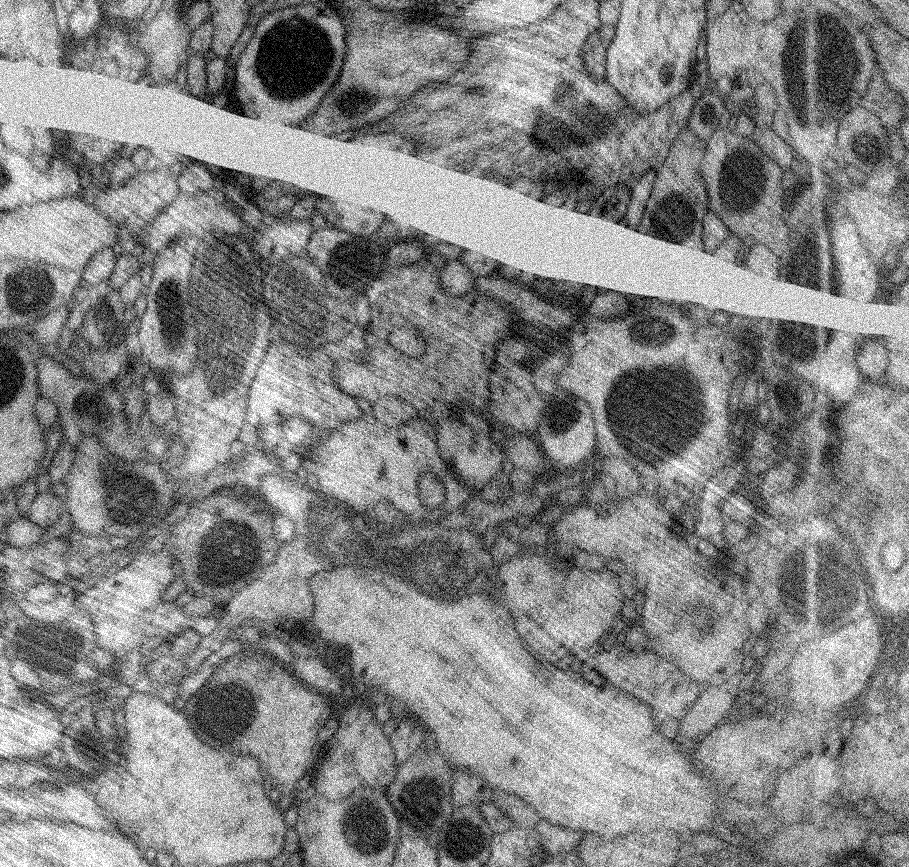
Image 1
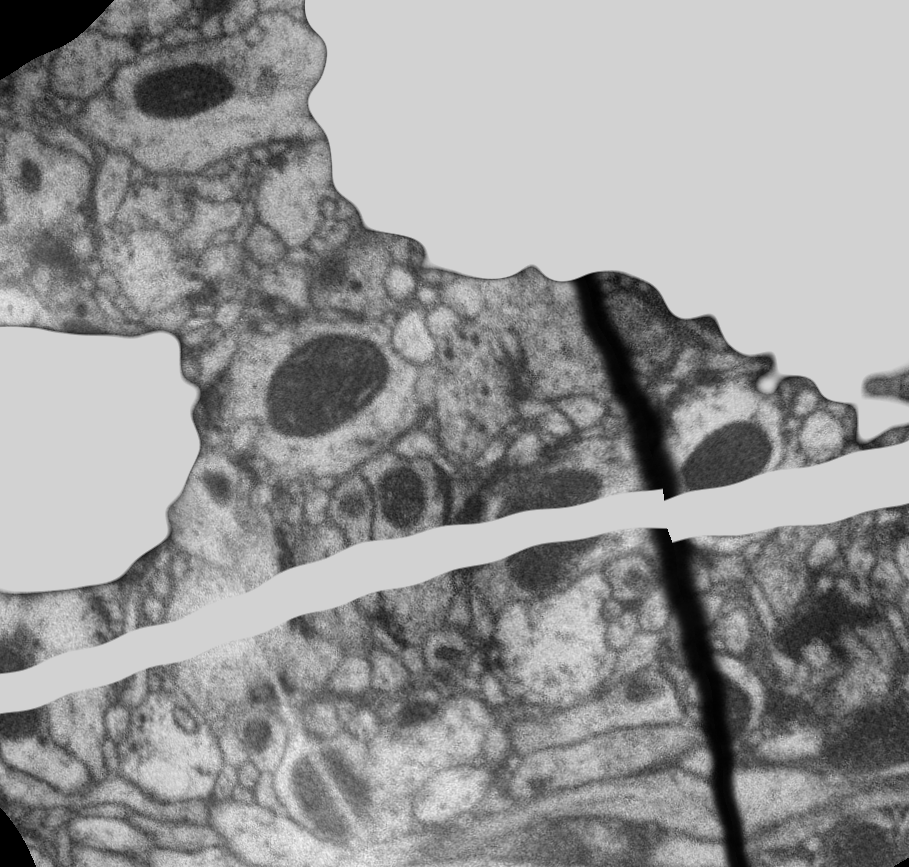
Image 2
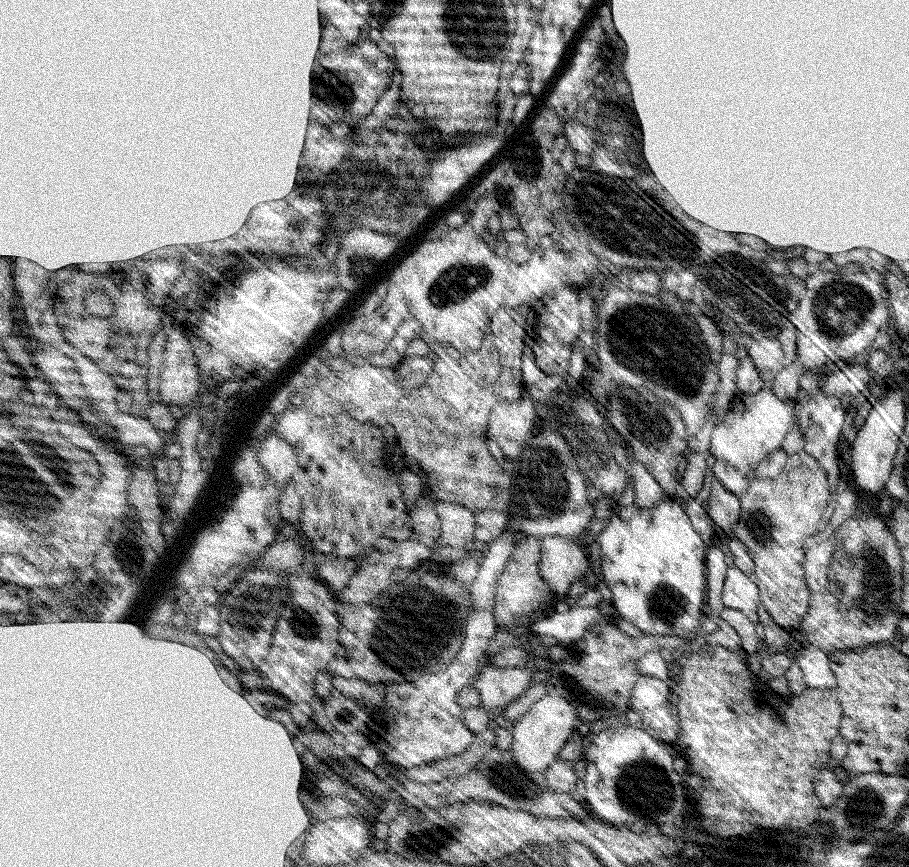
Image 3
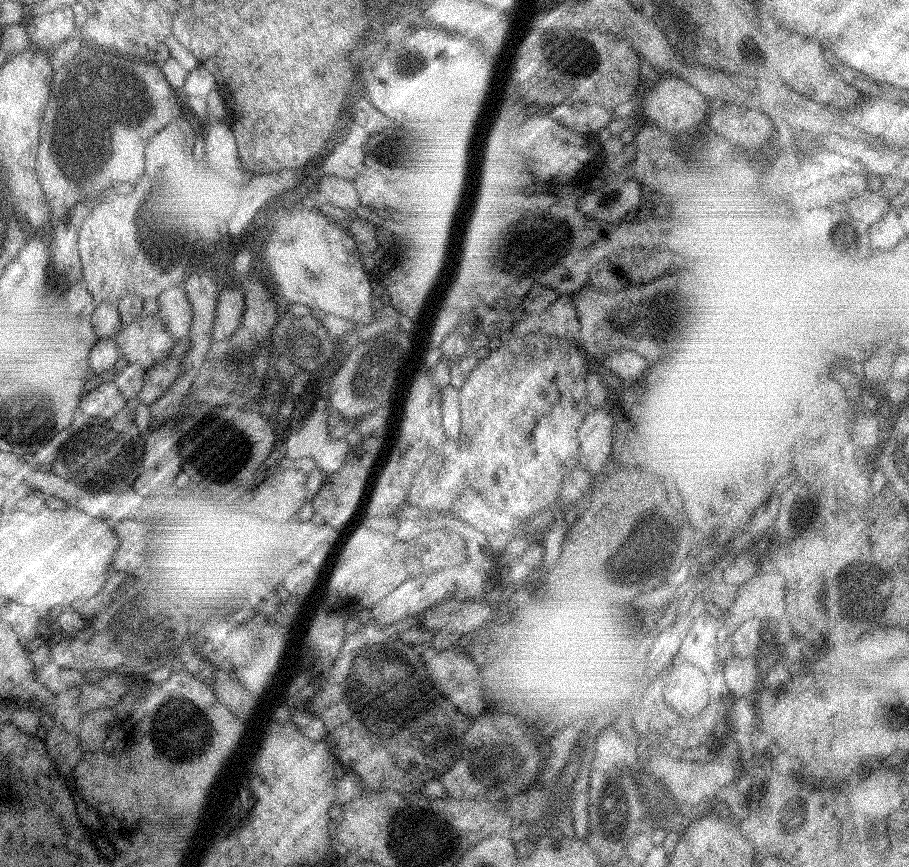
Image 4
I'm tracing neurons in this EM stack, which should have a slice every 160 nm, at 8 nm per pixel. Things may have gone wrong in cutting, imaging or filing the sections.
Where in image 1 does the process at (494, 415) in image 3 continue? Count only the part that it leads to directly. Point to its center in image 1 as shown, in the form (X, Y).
(354, 347)

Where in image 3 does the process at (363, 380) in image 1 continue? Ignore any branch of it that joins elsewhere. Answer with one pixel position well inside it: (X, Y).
(440, 425)

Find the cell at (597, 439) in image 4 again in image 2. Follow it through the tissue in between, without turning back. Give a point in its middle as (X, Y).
(412, 337)

